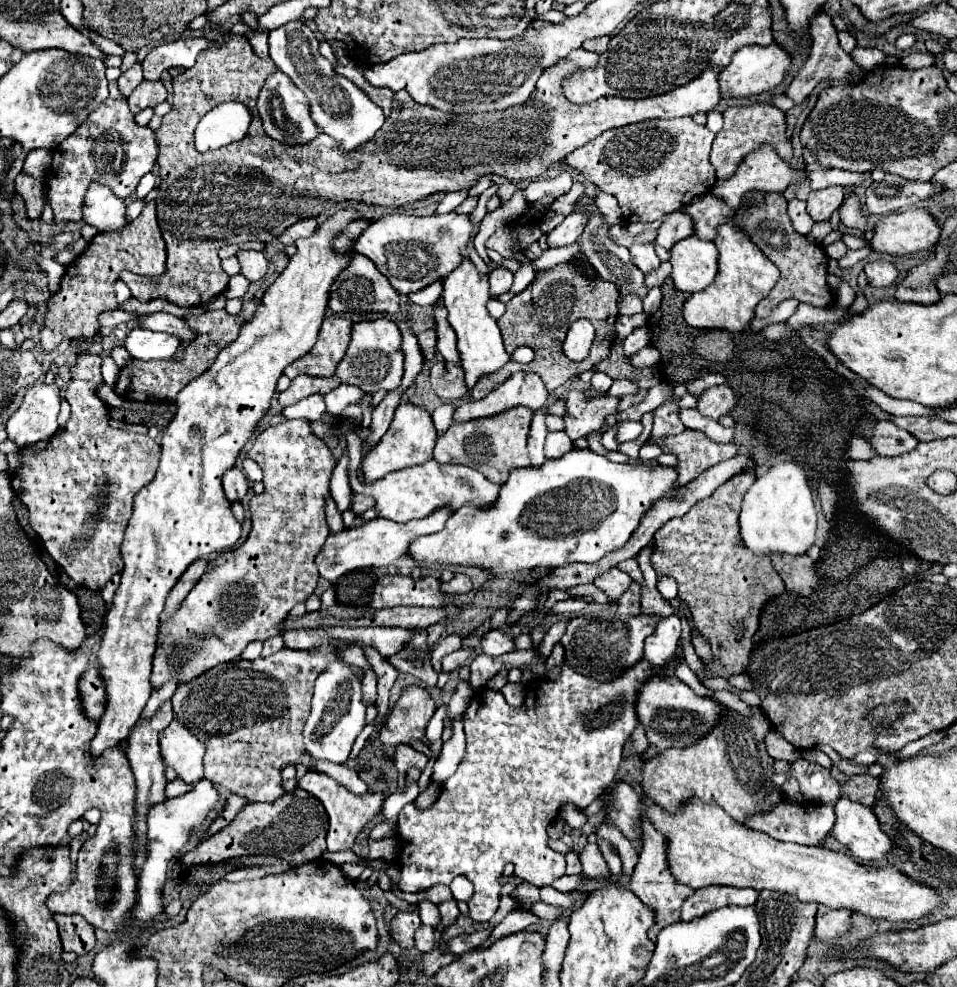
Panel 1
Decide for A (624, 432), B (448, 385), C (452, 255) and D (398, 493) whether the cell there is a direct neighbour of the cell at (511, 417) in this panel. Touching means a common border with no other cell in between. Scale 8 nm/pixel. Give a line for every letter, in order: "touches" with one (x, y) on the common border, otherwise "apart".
A: apart
B: apart
C: apart
D: touches (470, 467)

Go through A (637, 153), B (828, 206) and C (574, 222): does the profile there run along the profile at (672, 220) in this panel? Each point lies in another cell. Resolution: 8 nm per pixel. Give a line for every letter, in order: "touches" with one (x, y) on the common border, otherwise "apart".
A: touches (673, 211)
B: apart
C: apart

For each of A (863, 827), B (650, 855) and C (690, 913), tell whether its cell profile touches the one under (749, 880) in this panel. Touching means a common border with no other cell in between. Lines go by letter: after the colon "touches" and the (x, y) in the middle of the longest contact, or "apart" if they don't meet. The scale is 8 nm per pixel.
A: touches (852, 856)
B: touches (666, 851)
C: touches (728, 885)

